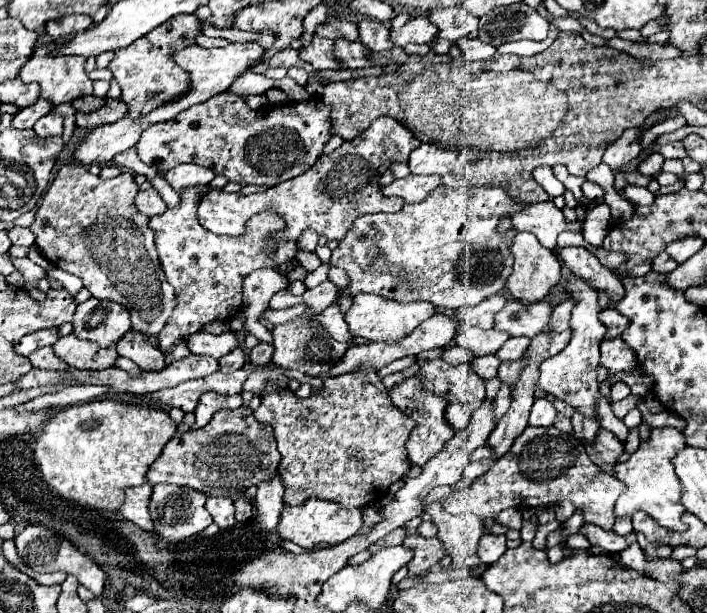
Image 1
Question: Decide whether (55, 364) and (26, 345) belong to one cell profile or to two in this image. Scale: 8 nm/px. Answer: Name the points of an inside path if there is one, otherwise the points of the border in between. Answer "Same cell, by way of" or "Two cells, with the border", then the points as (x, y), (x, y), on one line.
Two cells, with the border (27, 358), (38, 349), (47, 346), (53, 346)

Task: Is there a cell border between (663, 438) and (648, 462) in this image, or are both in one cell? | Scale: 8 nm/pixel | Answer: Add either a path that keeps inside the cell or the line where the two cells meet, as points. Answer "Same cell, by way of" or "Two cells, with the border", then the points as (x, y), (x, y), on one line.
Same cell, by way of (663, 453)

